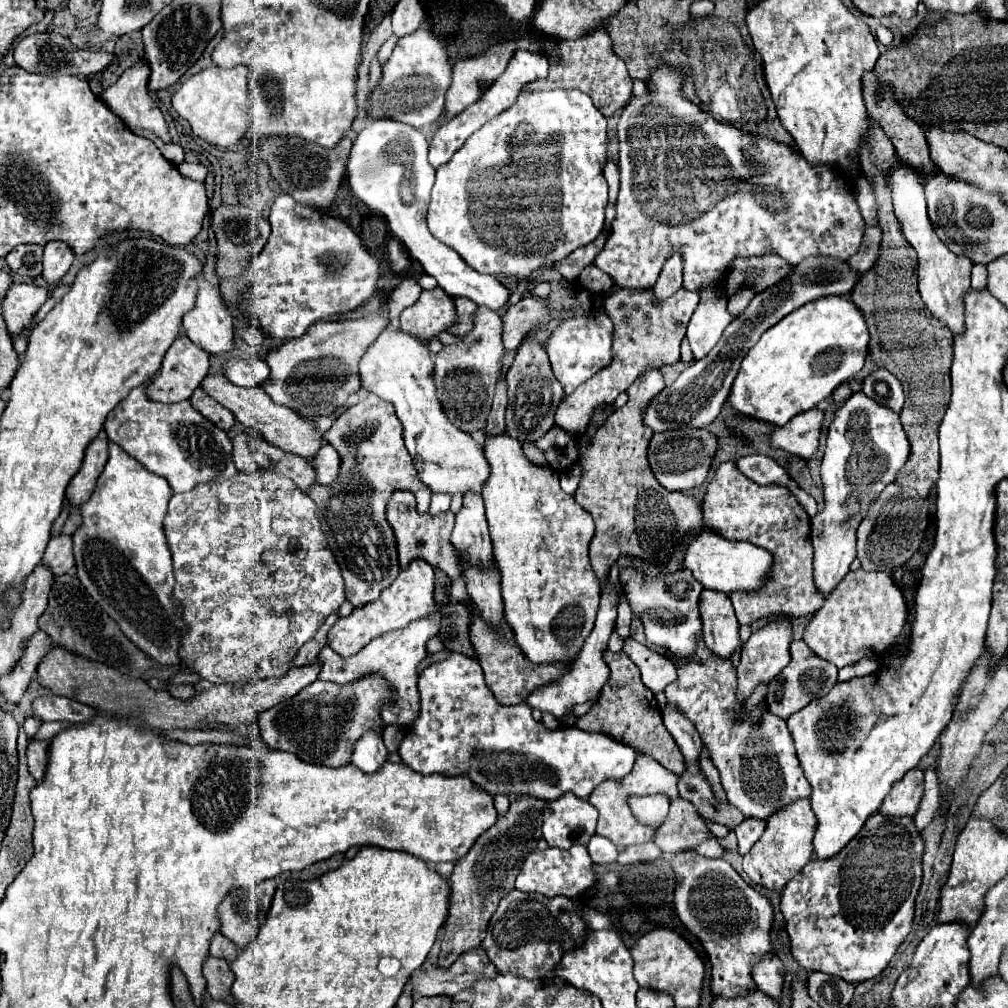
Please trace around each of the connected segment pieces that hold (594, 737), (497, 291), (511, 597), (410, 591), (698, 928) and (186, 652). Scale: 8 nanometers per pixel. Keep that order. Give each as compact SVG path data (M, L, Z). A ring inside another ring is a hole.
M453 652L449 658L427 666L419 678L421 716L405 734L399 756L407 766L421 774L467 776L473 784L491 796L533 796L541 800L557 800L565 792L573 792L581 800L589 800L591 792L603 780L619 780L627 776L635 762L635 752L607 734L583 732L575 726L559 726L547 730L543 722L533 720L527 704L501 706L487 688L483 670L475 658Z
M373 120L357 136L351 146L347 176L355 196L373 212L387 220L389 230L407 246L409 254L421 262L423 270L437 278L439 286L453 298L463 296L475 304L485 304L495 312L503 312L507 306L509 290L495 278L479 274L461 256L435 240L425 224L427 200L435 182L435 168L427 160L427 138L407 126L393 120Z
M501 432L497 436L493 434L485 434L485 440L483 440L483 456L485 460L489 462L489 468L491 468L491 474L489 478L485 480L483 484L483 500L485 500L485 510L487 510L487 522L489 522L489 532L491 532L491 540L493 540L493 556L495 556L495 562L501 570L501 590L503 590L503 604L505 604L505 620L507 624L515 630L515 636L517 636L517 644L519 648L525 652L525 656L535 662L535 664L553 664L553 662L573 662L575 656L579 654L579 648L583 646L583 640L589 636L589 632L593 630L593 624L595 624L595 616L597 616L597 606L599 606L599 594L601 594L601 582L599 578L595 576L593 568L591 568L591 562L589 562L589 544L591 544L591 538L593 538L593 532L595 532L595 526L593 526L593 518L587 510L583 510L575 500L573 496L565 494L559 486L559 472L555 472L553 468L537 468L533 466L527 458L525 458L525 452L523 452L523 442L509 436L507 432Z
M413 560L407 566L407 570L403 570L397 576L397 580L381 592L381 596L375 602L365 604L363 608L353 610L347 618L337 620L335 628L331 628L329 646L335 652L339 652L341 656L353 656L361 648L365 648L373 638L377 638L389 630L405 628L415 620L429 618L433 612L437 612L437 606L433 602L433 580L435 580L433 568L425 560Z
M679 852L669 860L675 872L675 910L689 932L693 932L711 960L711 990L725 998L755 988L751 968L759 956L773 950L769 930L773 908L765 896L751 888L725 860L713 860L697 852Z
M275 470L239 472L233 478L213 478L211 482L197 484L191 492L173 494L169 500L169 512L165 516L163 528L169 552L173 556L173 578L175 578L173 598L175 602L179 602L181 620L187 628L183 630L179 642L179 666L199 674L201 680L207 680L211 684L255 684L267 678L283 678L291 668L291 662L297 656L299 648L307 640L313 640L325 618L335 614L339 606L345 602L345 582L341 578L339 564L321 530L321 522L317 518L317 504L309 498L307 492L297 488L295 482L291 482L287 476Z

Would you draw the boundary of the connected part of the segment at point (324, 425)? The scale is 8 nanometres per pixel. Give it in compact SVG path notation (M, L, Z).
M337 408L337 412L333 412L331 416L317 416L317 418L313 418L313 422L315 422L315 426L319 428L319 432L325 432L325 430L329 430L329 426L333 424L333 420L335 420L341 412L343 412L343 408Z

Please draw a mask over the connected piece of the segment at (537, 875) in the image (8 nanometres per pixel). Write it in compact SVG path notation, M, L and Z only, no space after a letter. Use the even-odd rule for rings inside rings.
M575 844L569 850L547 848L543 852L537 850L531 856L527 856L525 864L521 866L521 872L517 874L515 888L523 890L523 892L539 892L547 898L553 898L553 896L559 896L559 894L563 894L567 898L575 898L585 888L589 888L593 882L595 882L593 862L587 854L587 848L583 844Z

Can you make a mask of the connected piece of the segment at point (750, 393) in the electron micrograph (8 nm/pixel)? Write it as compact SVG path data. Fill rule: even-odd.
M823 296L819 300L813 300L811 304L805 304L803 308L787 314L779 324L775 324L775 328L767 330L761 336L761 340L749 350L733 382L729 402L737 412L745 416L765 420L775 426L783 426L795 414L815 408L821 400L831 396L831 392L839 384L855 376L865 364L867 342L869 342L869 334L867 334L863 312L849 298Z

